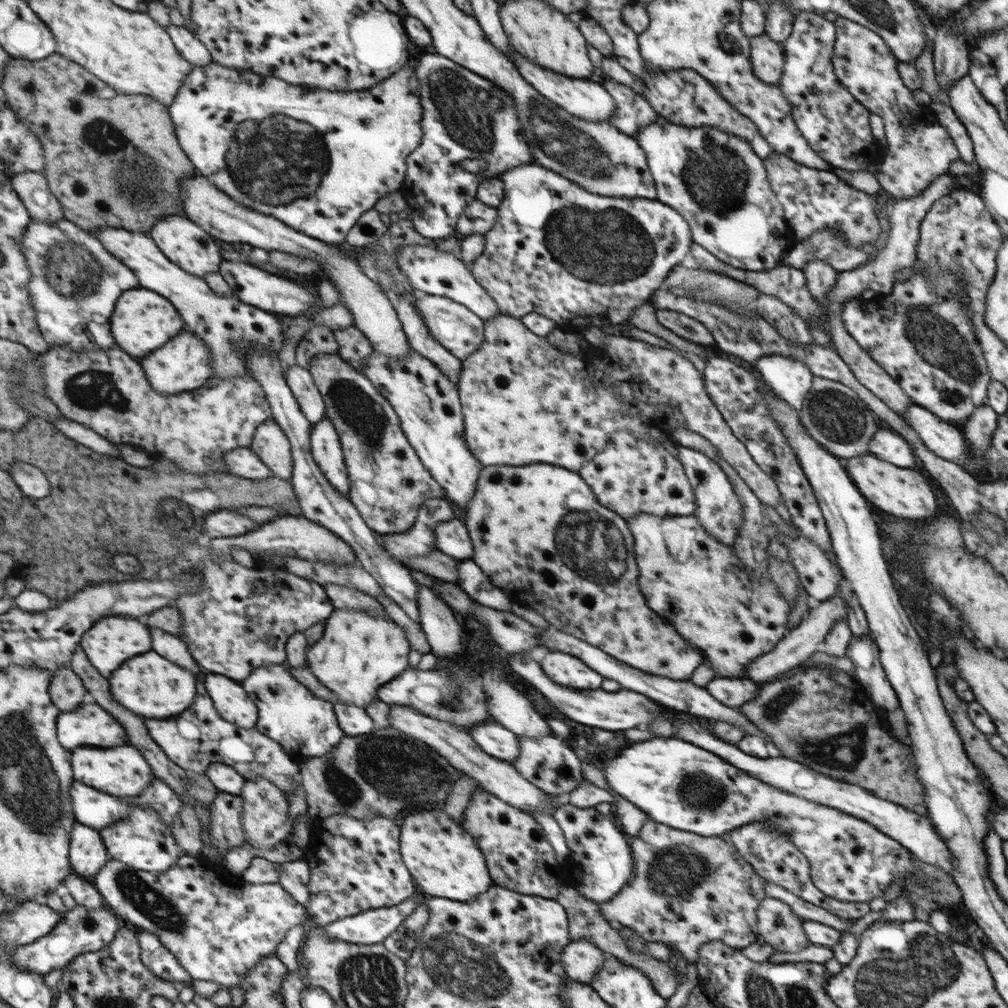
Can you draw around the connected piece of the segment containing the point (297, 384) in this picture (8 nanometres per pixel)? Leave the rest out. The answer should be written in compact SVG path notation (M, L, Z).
M297 364L286 371L286 380L297 398L303 414L312 424L319 424L326 418L326 404L321 391L316 385L311 371Z

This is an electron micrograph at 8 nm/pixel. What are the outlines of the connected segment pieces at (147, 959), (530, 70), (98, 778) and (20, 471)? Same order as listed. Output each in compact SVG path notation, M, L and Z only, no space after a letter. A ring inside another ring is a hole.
M145 929L138 930L142 945L142 960L158 978L173 982L190 982L187 970L179 962L179 958L163 944L157 934Z
M515 52L513 63L518 70L518 74L526 80L539 94L550 99L559 108L566 110L567 113L587 121L605 121L609 122L611 116L616 112L616 104L610 96L610 92L599 84L598 80L579 80L577 78L568 78L563 74L556 74L551 70L546 70L530 59L523 58L521 54Z
M129 744L115 746L115 748L79 748L73 750L69 758L73 758L74 781L95 786L97 790L123 800L133 800L141 796L155 778L151 764L143 756L143 752Z
M16 463L13 468L7 471L28 498L43 499L49 497L51 484L49 484L47 476L35 465Z

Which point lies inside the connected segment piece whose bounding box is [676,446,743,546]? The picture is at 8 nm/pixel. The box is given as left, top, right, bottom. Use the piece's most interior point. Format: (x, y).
(719, 510)

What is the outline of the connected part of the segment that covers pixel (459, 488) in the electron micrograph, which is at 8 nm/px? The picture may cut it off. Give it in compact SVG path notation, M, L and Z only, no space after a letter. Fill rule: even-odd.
M409 349L401 359L373 350L361 373L394 408L406 438L414 447L422 465L445 492L445 499L465 510L473 499L477 485L475 480L481 464L467 452L461 438L463 418L457 386L430 359L413 349Z

